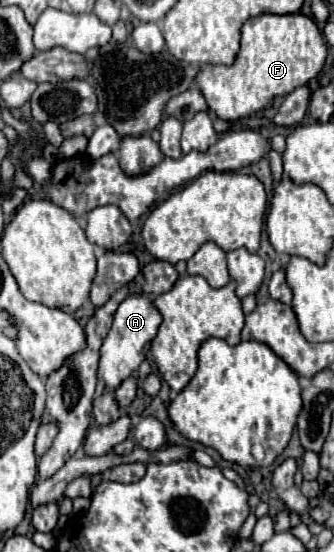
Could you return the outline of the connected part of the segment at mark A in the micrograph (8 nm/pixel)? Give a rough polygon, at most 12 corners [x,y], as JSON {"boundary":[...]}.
{"boundary":[[129,295],[103,339],[97,379],[115,391],[145,359],[161,315]]}

